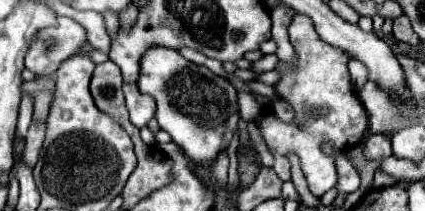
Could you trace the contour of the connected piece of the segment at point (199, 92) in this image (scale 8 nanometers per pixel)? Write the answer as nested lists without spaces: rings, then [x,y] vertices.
[[[157,46],[143,56],[137,86],[155,98],[161,130],[169,132],[189,160],[213,166],[219,152],[229,148],[239,122],[237,92],[229,80],[185,60],[177,50]]]

